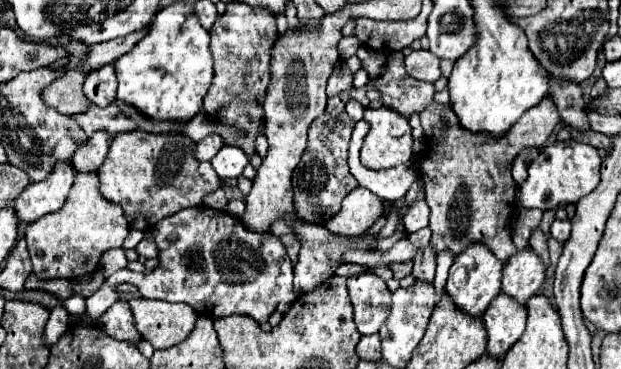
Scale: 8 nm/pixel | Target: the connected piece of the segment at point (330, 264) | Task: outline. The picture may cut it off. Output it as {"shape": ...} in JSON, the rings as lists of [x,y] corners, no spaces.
{"shape":[[[401,198],[395,202],[395,214],[389,214],[387,216],[387,224],[381,228],[379,234],[363,234],[363,236],[355,236],[355,238],[349,238],[349,236],[343,236],[343,234],[333,234],[331,230],[325,230],[323,224],[301,224],[301,221],[294,222],[288,218],[283,218],[284,222],[287,222],[295,234],[301,236],[301,250],[299,250],[299,262],[295,266],[295,280],[293,280],[293,290],[295,294],[305,294],[309,290],[313,290],[315,286],[327,282],[335,270],[339,268],[341,264],[341,256],[343,252],[347,250],[375,250],[377,248],[377,242],[391,236],[397,228],[397,220],[399,220],[399,208],[401,208]]]}

